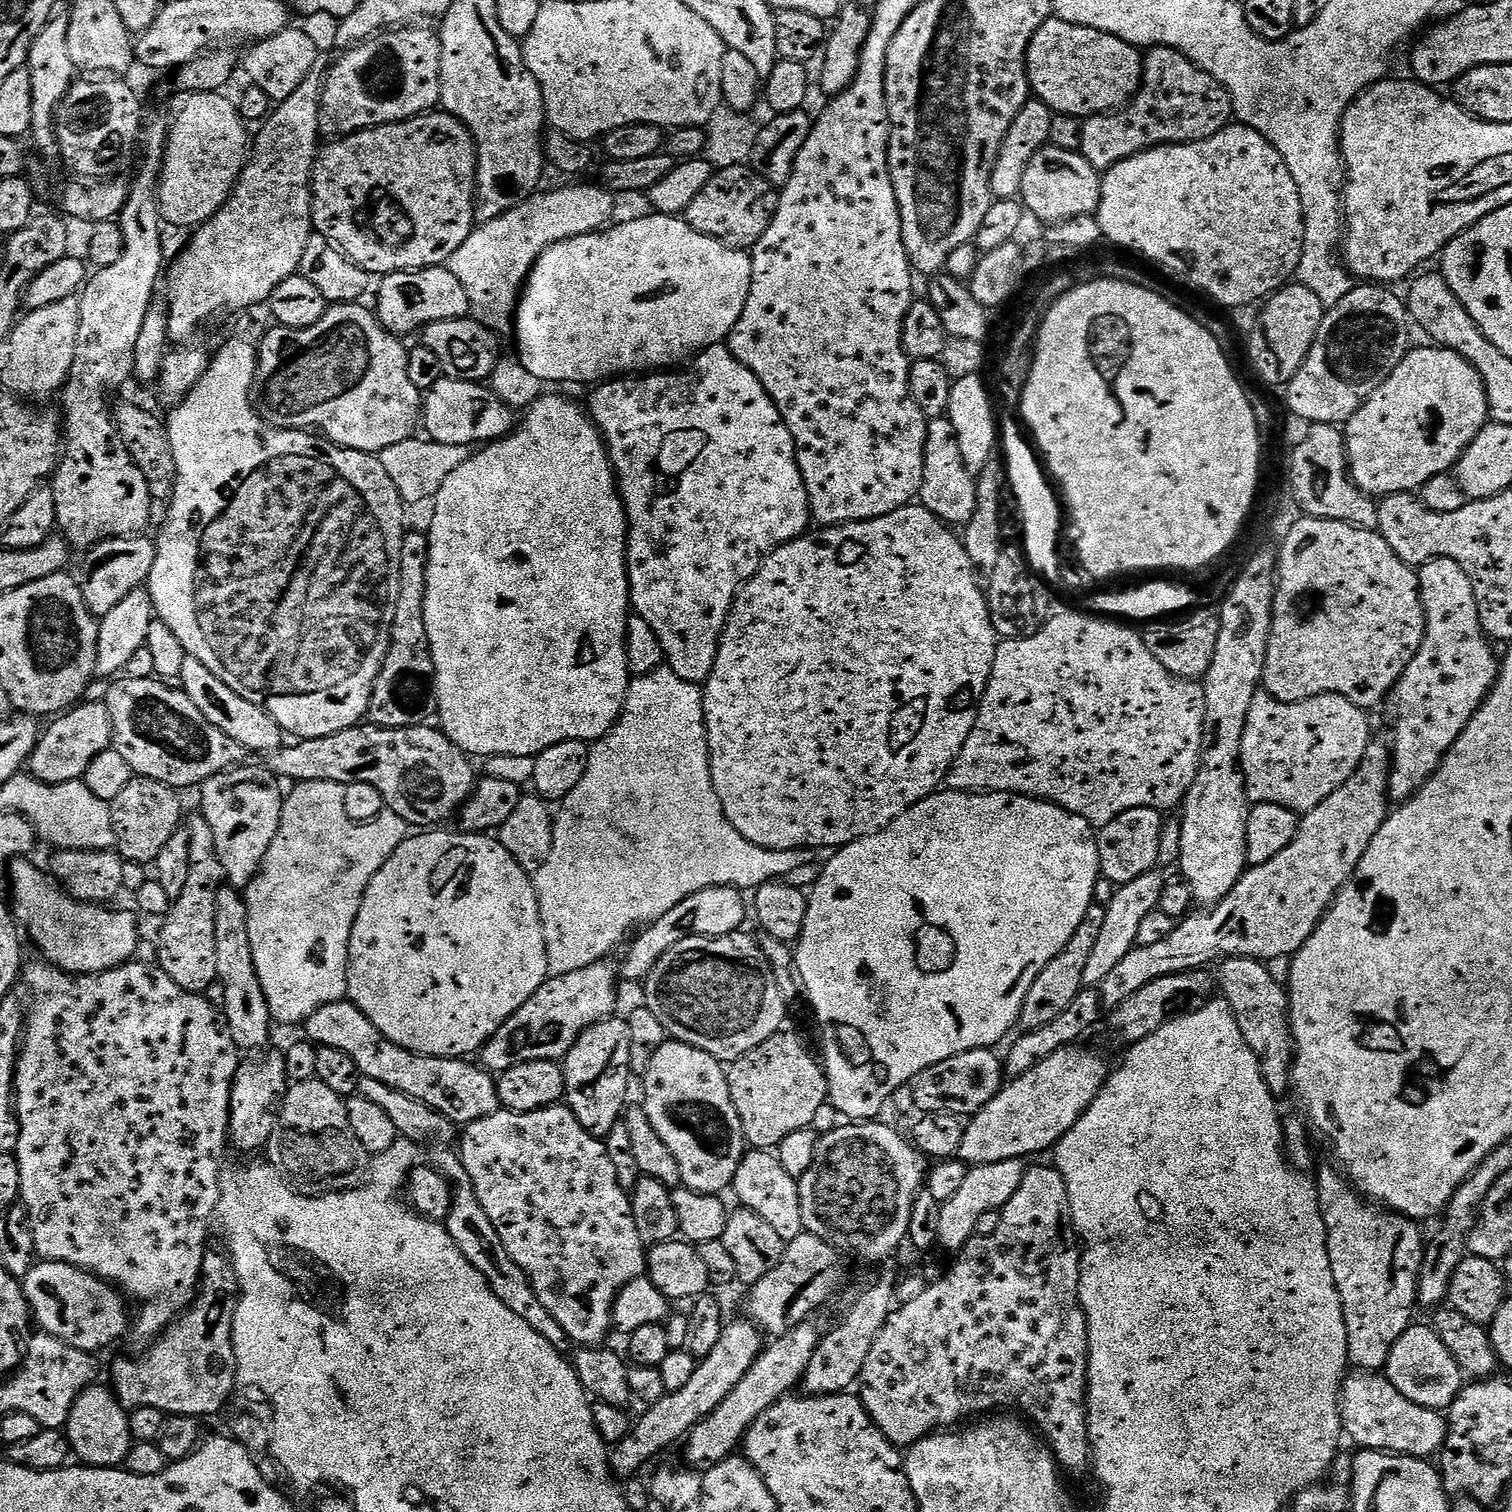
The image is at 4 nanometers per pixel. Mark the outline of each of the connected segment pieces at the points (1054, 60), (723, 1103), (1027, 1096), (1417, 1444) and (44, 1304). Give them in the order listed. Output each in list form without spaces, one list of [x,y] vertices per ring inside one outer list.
[[[1059,18],[1044,23],[1028,47],[1028,82],[1035,99],[1062,116],[1103,116],[1127,105],[1144,79],[1141,49],[1114,34]]]
[[[669,1039],[667,1043],[661,1043],[656,1051],[651,1053],[648,1077],[644,1080],[645,1100],[642,1101],[642,1107],[655,1133],[666,1143],[666,1148],[678,1162],[681,1185],[693,1192],[708,1195],[723,1193],[722,1190],[728,1190],[737,1176],[738,1166],[741,1164],[738,1154],[745,1154],[745,1151],[740,1149],[740,1134],[744,1127],[741,1126],[737,1107],[734,1106],[730,1095],[728,1081],[721,1078],[721,1061],[700,1048],[683,1044],[681,1040]]]
[[[1080,1047],[1060,1048],[1028,1073],[1005,1083],[1000,1093],[967,1121],[959,1159],[972,1166],[993,1164],[1028,1158],[1031,1152],[1059,1144],[1080,1121],[1085,1108],[1092,1105],[1110,1075],[1110,1067],[1098,1053]]]
[[[1356,1370],[1345,1379],[1340,1389],[1340,1417],[1347,1439],[1349,1436],[1354,1443],[1360,1444],[1356,1446],[1396,1452],[1400,1456],[1435,1457],[1448,1436],[1448,1422],[1443,1411],[1410,1402],[1406,1394],[1389,1382],[1387,1375],[1372,1370]]]
[[[40,1260],[30,1270],[30,1274],[22,1277],[24,1297],[28,1300],[28,1311],[39,1331],[48,1332],[54,1338],[74,1346],[89,1354],[96,1354],[99,1348],[108,1348],[115,1340],[120,1340],[130,1328],[130,1315],[124,1305],[125,1297],[119,1288],[100,1279],[86,1268],[79,1268],[57,1260]]]

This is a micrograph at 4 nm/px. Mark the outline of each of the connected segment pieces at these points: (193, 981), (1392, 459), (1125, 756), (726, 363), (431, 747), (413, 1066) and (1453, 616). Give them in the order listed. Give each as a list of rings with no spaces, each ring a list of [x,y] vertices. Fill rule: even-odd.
[[[197,823],[196,829],[191,829],[190,842],[190,874],[186,874],[186,886],[182,886],[182,894],[175,897],[172,902],[172,909],[168,911],[166,919],[163,921],[164,929],[160,932],[160,957],[158,963],[182,990],[191,992],[207,993],[211,984],[215,985],[218,980],[218,942],[216,941],[216,931],[214,930],[214,910],[216,909],[216,899],[218,890],[225,887],[224,871],[222,862],[218,858],[218,850],[214,846],[214,834],[208,829],[208,825]]]
[[[1443,346],[1427,347],[1409,350],[1343,429],[1348,447],[1348,471],[1352,473],[1352,481],[1367,496],[1383,498],[1399,492],[1415,493],[1430,478],[1448,472],[1489,423],[1488,394],[1475,366],[1465,356]]]
[[[1083,610],[1075,611],[1053,611],[1032,636],[1023,636],[1017,640],[1001,639],[997,643],[990,682],[980,700],[974,730],[970,730],[970,738],[966,738],[958,758],[948,772],[947,787],[953,792],[1010,792],[1017,796],[1046,800],[1049,804],[1056,804],[1073,812],[1093,826],[1106,825],[1136,807],[1159,810],[1172,808],[1175,804],[1177,807],[1196,781],[1196,773],[1200,771],[1202,753],[1206,747],[1206,702],[1203,687],[1191,680],[1180,680],[1177,676],[1172,676],[1166,666],[1162,666],[1162,662],[1158,662],[1158,658],[1150,654],[1139,631],[1125,631],[1115,619],[1101,618]]]
[[[716,344],[706,349],[679,370],[656,370],[651,374],[613,378],[601,383],[593,392],[596,393],[592,396],[590,412],[601,433],[606,437],[618,477],[620,494],[624,497],[624,508],[628,512],[628,586],[631,607],[635,615],[646,618],[650,626],[654,626],[658,640],[662,642],[667,667],[691,684],[703,685],[714,670],[720,640],[724,636],[724,628],[728,625],[728,615],[732,612],[732,603],[741,587],[763,566],[764,560],[771,552],[778,550],[783,544],[797,540],[809,531],[812,509],[808,506],[808,491],[796,461],[796,443],[786,426],[784,416],[762,382],[724,344]]]
[[[356,722],[351,726],[340,726],[328,730],[325,736],[309,735],[297,739],[292,745],[282,746],[271,753],[270,767],[277,777],[289,776],[292,782],[334,782],[351,786],[369,784],[384,796],[384,803],[396,815],[400,815],[410,826],[428,830],[440,826],[443,820],[455,817],[465,802],[472,797],[478,783],[476,768],[467,752],[446,735],[439,727],[421,726],[419,728],[383,728],[371,722]]]
[[[347,998],[338,1002],[330,1002],[319,1008],[314,1014],[310,1014],[310,1018],[306,1022],[307,1028],[307,1039],[311,1043],[320,1048],[334,1048],[350,1054],[350,1058],[354,1058],[354,1062],[358,1062],[361,1077],[369,1076],[378,1082],[386,1082],[386,1086],[394,1086],[394,1090],[402,1090],[402,1094],[410,1094],[410,1098],[418,1098],[418,1102],[426,1102],[426,1106],[430,1106],[435,1112],[441,1112],[457,1126],[473,1124],[476,1120],[501,1111],[500,1094],[496,1089],[498,1080],[487,1068],[468,1058],[443,1060],[441,1056],[423,1056],[417,1052],[406,1050],[402,1046],[390,1042],[390,1038],[383,1036],[378,1030],[378,1026],[374,1026],[374,1022],[370,1022],[370,1018],[366,1018],[366,1014],[362,1014],[358,1005],[353,1004]]]
[[[1438,558],[1437,560],[1431,560],[1419,565],[1418,575],[1420,577],[1420,600],[1424,604],[1424,637],[1422,638],[1422,646],[1418,646],[1418,654],[1414,654],[1410,666],[1406,666],[1406,670],[1400,675],[1398,682],[1386,697],[1386,709],[1388,708],[1389,714],[1392,715],[1392,736],[1390,735],[1392,774],[1388,779],[1388,794],[1396,802],[1411,800],[1419,792],[1420,787],[1431,776],[1436,775],[1436,771],[1439,770],[1444,757],[1456,745],[1456,740],[1460,735],[1467,730],[1468,723],[1474,719],[1481,706],[1484,705],[1485,700],[1488,698],[1488,693],[1496,685],[1496,679],[1500,677],[1501,661],[1498,659],[1498,652],[1496,656],[1495,650],[1492,649],[1494,647],[1493,641],[1490,639],[1488,633],[1485,632],[1484,623],[1480,620],[1480,604],[1476,600],[1472,579],[1466,574],[1466,570],[1462,570],[1462,566],[1450,558]]]

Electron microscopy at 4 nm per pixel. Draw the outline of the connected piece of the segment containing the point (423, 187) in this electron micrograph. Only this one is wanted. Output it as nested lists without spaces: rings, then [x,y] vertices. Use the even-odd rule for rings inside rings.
[[[433,110],[402,124],[383,124],[377,128],[363,128],[361,132],[353,132],[351,136],[342,136],[331,141],[328,149],[317,155],[316,166],[312,170],[312,226],[319,235],[343,250],[364,272],[376,278],[383,278],[395,272],[414,272],[418,268],[435,268],[447,265],[448,259],[470,238],[477,227],[476,218],[476,169],[478,153],[476,139],[472,132],[457,116],[443,110]]]

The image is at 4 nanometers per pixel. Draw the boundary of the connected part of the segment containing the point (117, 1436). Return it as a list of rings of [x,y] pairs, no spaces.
[[[93,1383],[84,1389],[84,1393],[74,1402],[70,1410],[70,1418],[66,1425],[66,1435],[71,1451],[77,1461],[94,1468],[115,1468],[123,1465],[128,1452],[133,1446],[128,1412],[120,1404],[111,1387]]]

